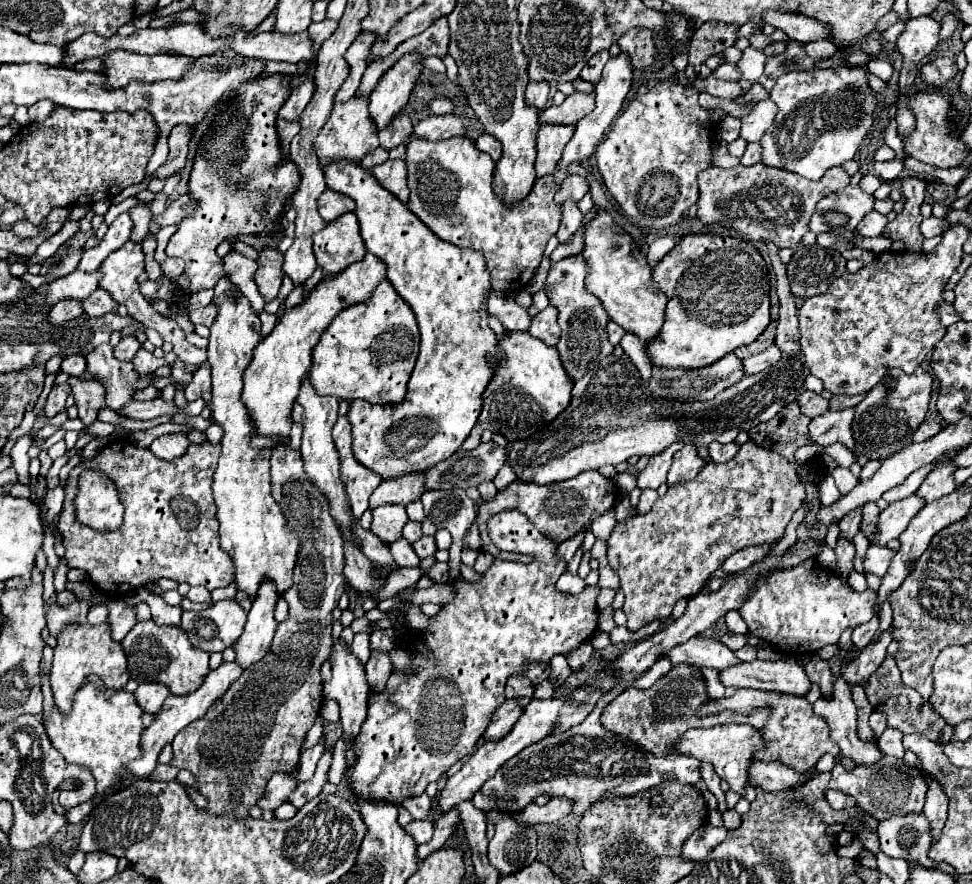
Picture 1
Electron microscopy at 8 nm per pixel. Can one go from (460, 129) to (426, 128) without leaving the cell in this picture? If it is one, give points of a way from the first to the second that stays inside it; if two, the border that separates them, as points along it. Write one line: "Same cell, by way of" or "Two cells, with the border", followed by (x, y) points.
Same cell, by way of (443, 125)

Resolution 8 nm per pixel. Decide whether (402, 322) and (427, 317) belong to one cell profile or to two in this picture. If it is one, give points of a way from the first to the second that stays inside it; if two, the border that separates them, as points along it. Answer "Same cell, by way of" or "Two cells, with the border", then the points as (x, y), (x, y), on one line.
Two cells, with the border (400, 402), (403, 402), (406, 397), (408, 382), (418, 359), (420, 331), (414, 311), (396, 292), (392, 283), (386, 279)

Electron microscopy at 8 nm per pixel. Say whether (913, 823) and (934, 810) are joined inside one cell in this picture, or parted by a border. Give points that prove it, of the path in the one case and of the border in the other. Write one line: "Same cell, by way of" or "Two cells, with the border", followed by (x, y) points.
Two cells, with the border (923, 813), (923, 815), (928, 819), (929, 822), (930, 834), (932, 837), (931, 845)

